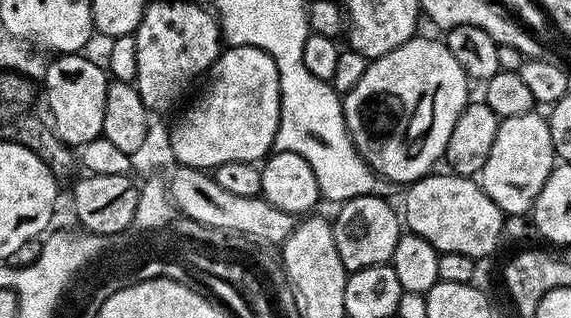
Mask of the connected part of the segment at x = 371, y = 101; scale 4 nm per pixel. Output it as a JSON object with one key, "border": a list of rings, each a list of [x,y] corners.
{"border":[[[422,34],[412,36],[397,46],[397,50],[389,50],[389,54],[370,61],[365,74],[361,74],[361,82],[357,82],[357,86],[342,97],[345,126],[353,146],[376,176],[382,176],[395,186],[414,184],[422,176],[428,175],[438,160],[440,163],[444,159],[449,134],[453,134],[457,118],[469,103],[467,84],[469,78],[461,70],[457,58],[449,54],[442,39],[426,40]]]}

